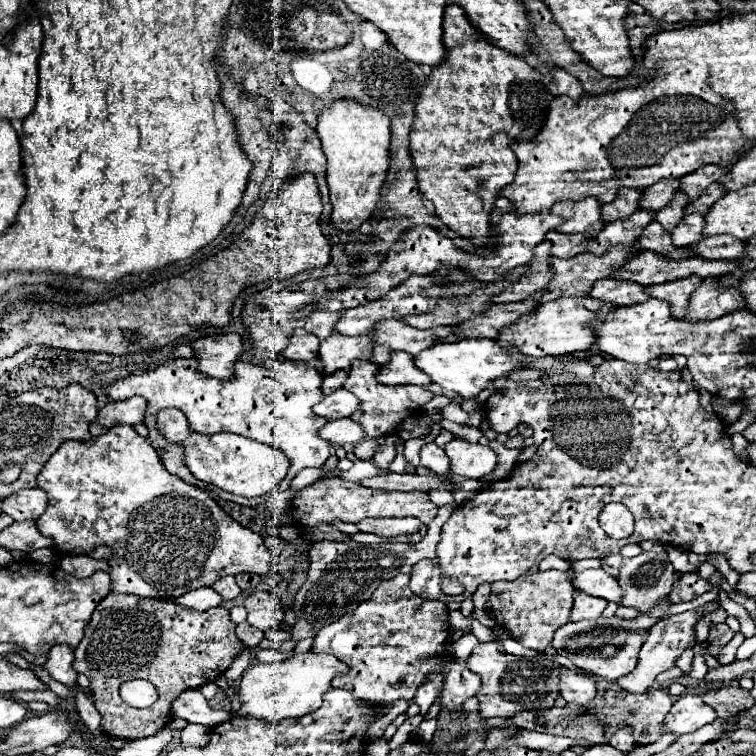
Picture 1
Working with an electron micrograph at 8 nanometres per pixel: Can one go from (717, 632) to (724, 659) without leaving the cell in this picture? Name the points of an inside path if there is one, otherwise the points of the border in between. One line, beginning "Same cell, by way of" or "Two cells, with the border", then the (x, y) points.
Two cells, with the border (717, 658), (719, 651), (733, 639), (735, 633)

